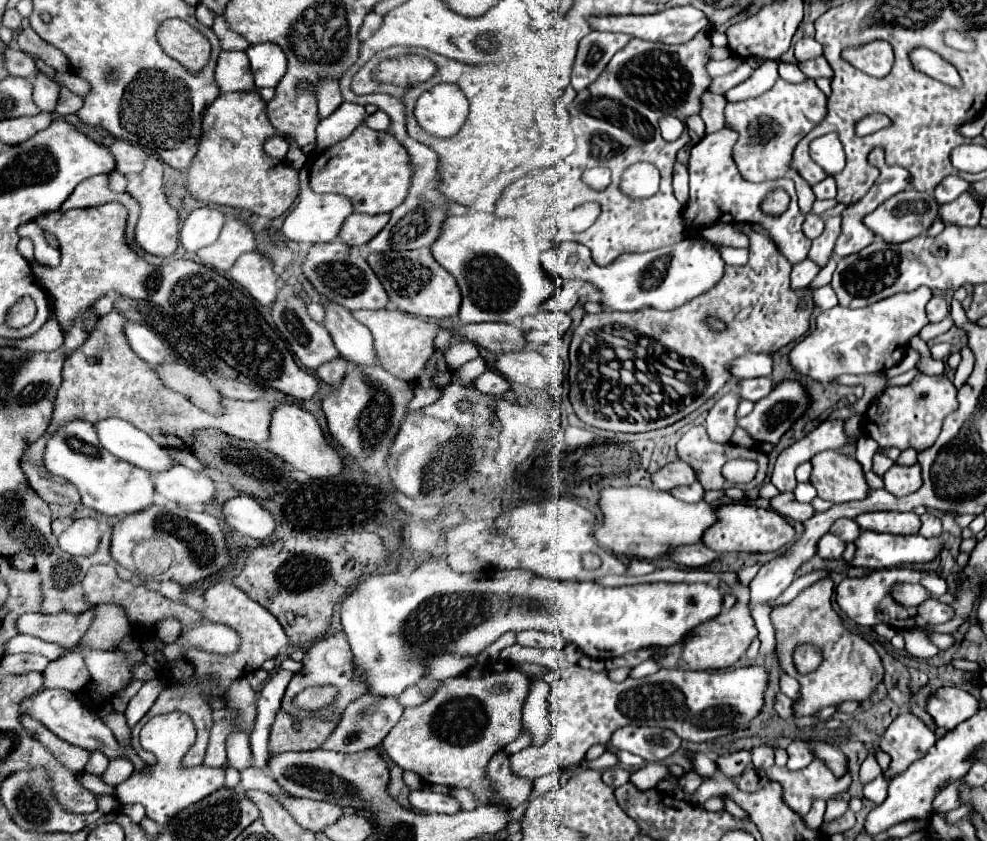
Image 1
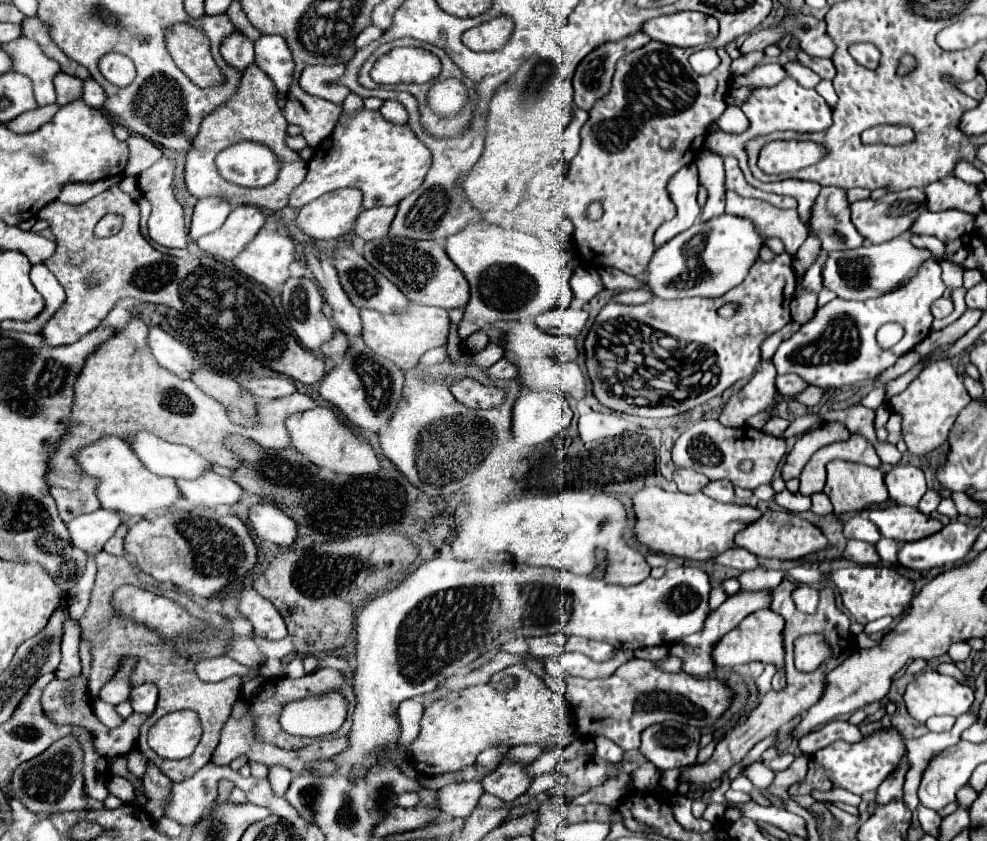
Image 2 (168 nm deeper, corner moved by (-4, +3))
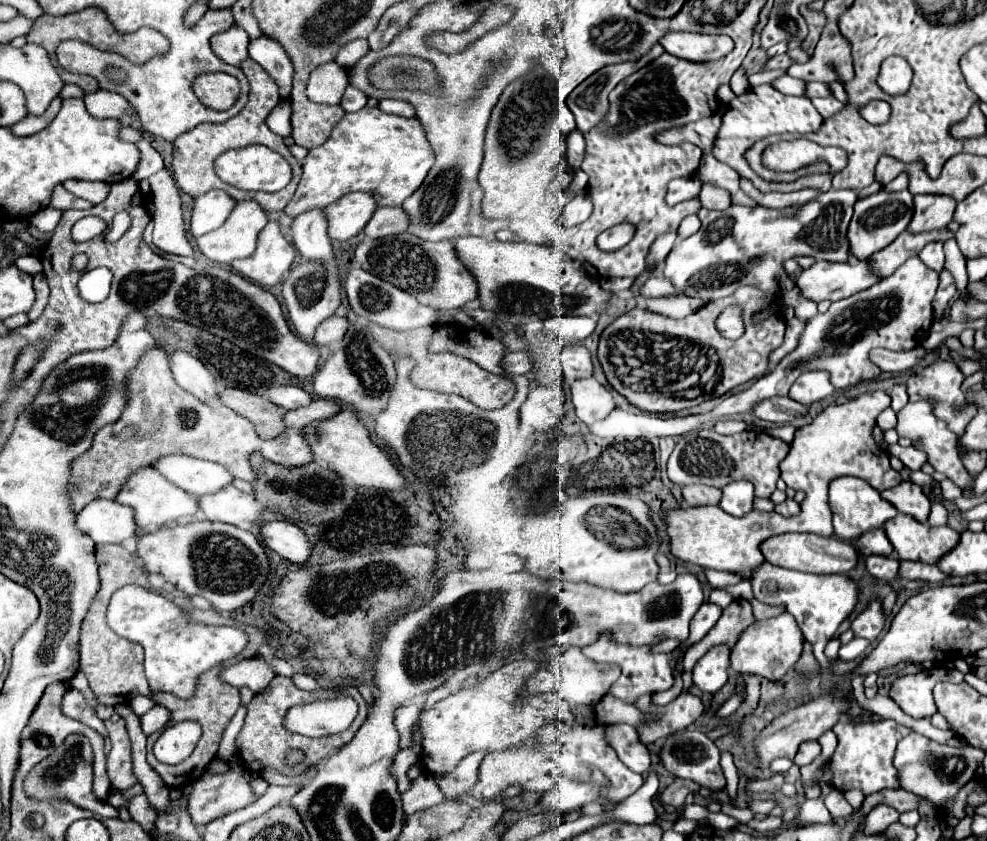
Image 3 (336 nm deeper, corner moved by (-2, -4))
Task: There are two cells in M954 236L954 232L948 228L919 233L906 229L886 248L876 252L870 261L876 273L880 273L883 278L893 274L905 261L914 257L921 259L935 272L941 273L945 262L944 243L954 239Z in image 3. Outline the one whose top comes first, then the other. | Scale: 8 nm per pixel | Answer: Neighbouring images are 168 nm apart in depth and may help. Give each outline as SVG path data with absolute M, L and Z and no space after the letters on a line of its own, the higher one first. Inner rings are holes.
M948 228L919 233L909 232L906 229L886 248L876 252L870 261L872 261L873 268L876 269L876 273L880 273L884 278L893 274L909 258L918 257L925 245L948 243L949 240L954 239L954 236L954 232Z
M931 243L925 245L921 253L918 255L926 266L932 268L937 273L944 270L945 254L944 243Z

